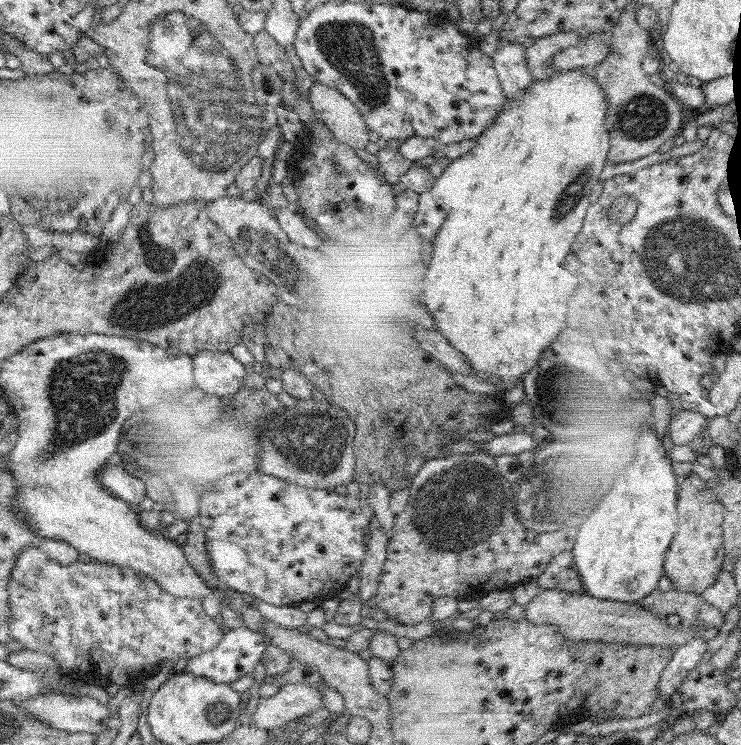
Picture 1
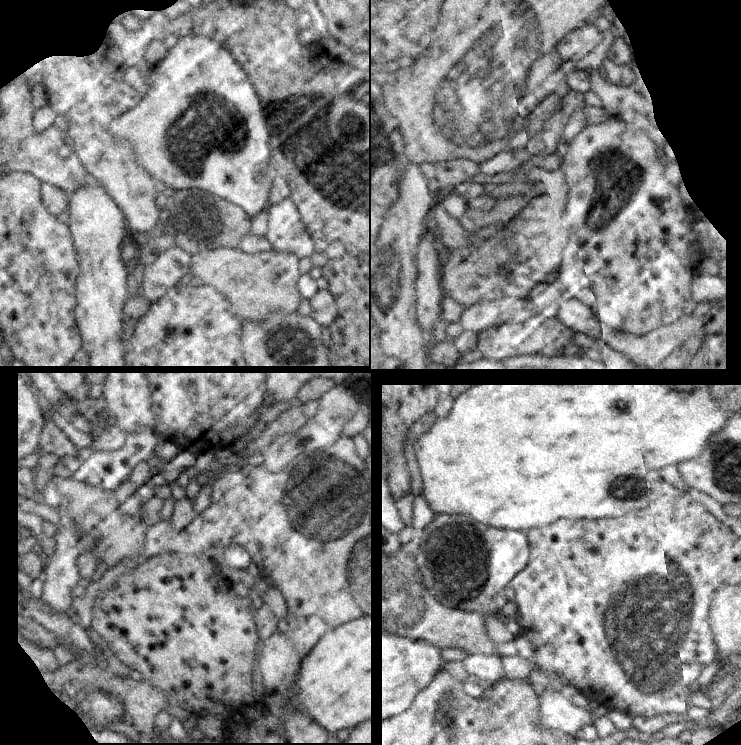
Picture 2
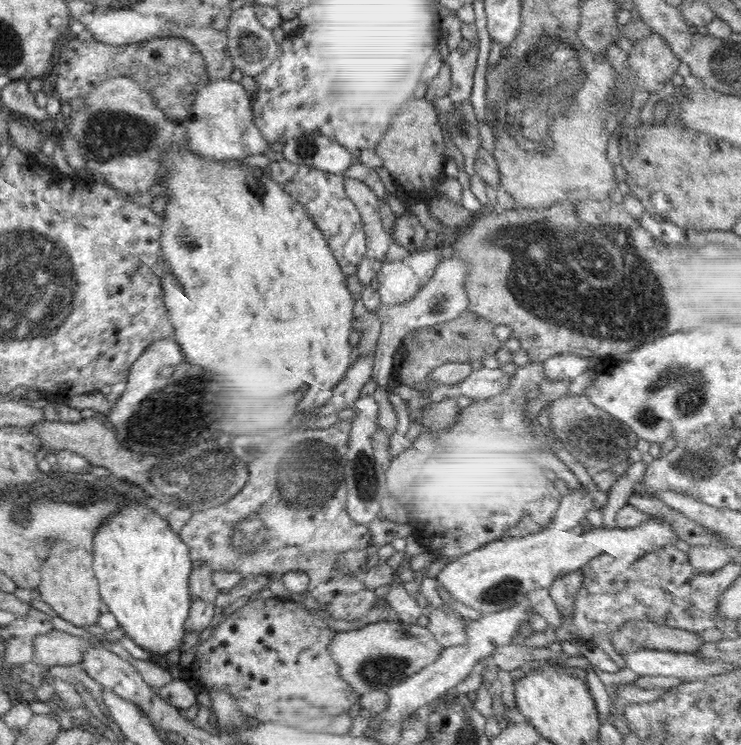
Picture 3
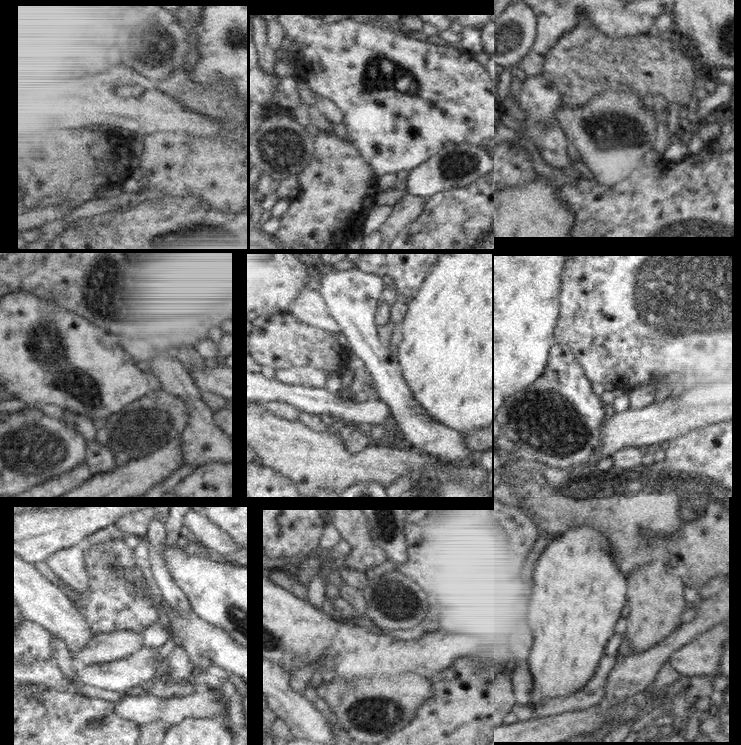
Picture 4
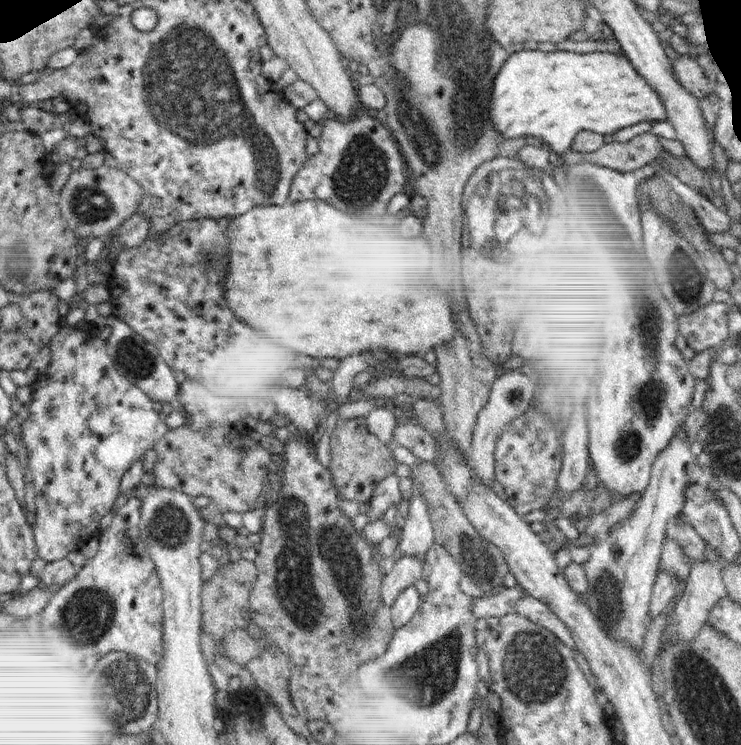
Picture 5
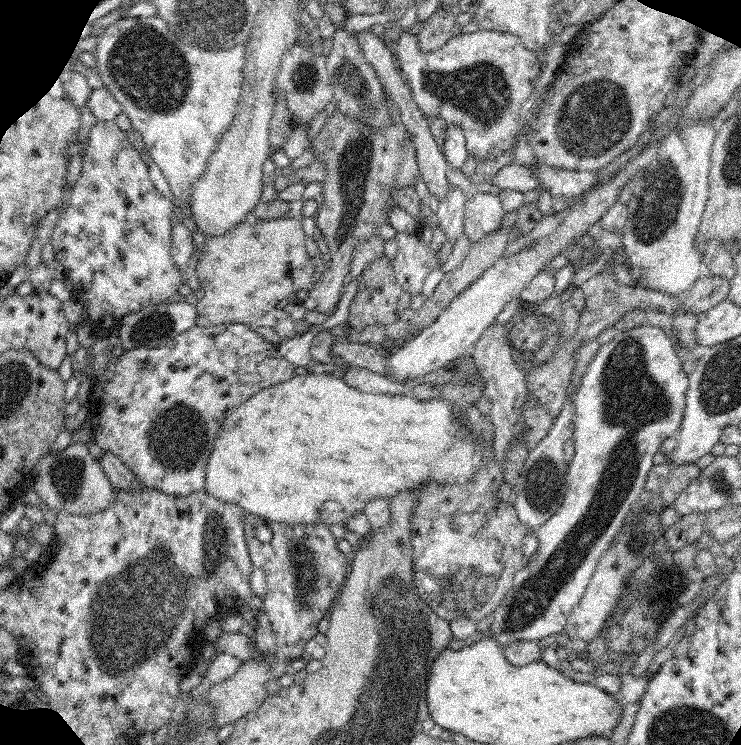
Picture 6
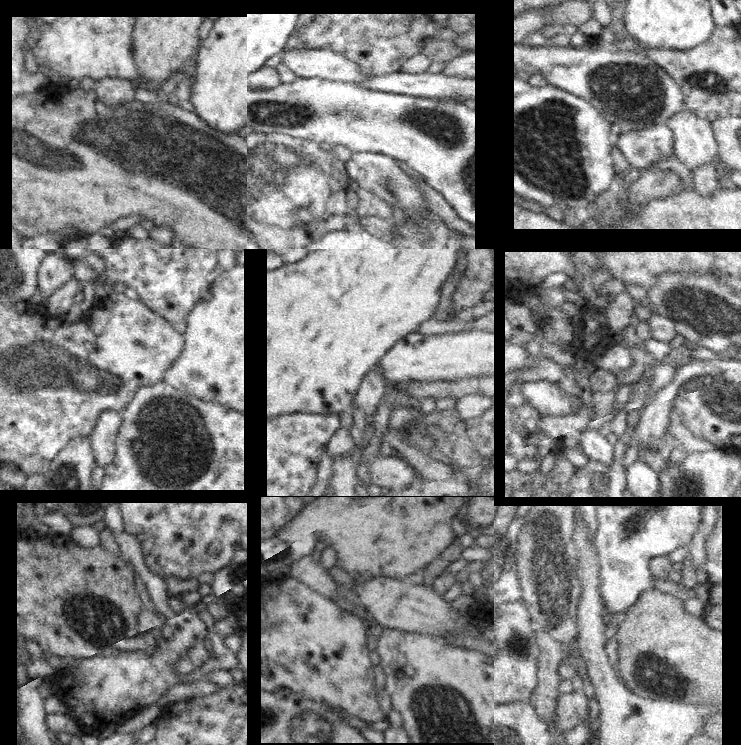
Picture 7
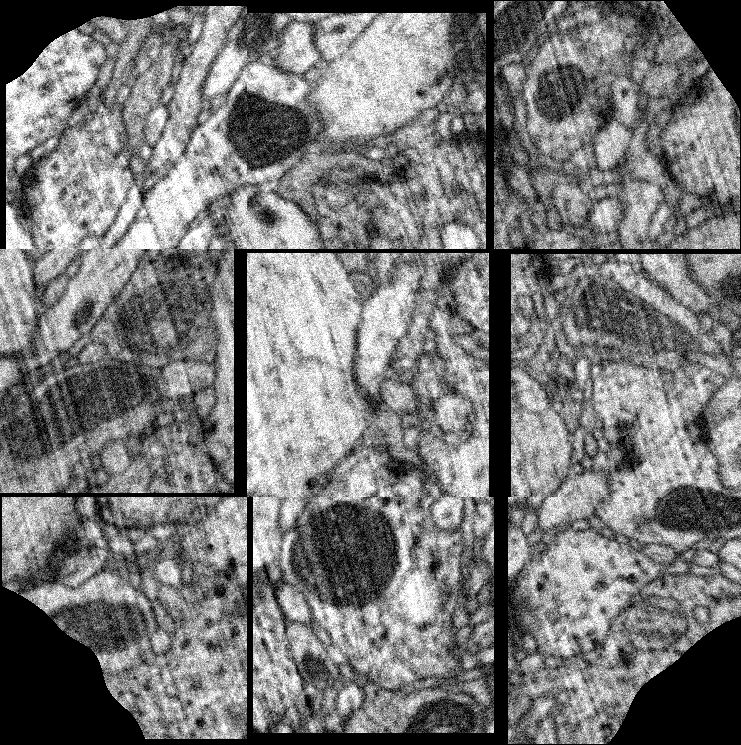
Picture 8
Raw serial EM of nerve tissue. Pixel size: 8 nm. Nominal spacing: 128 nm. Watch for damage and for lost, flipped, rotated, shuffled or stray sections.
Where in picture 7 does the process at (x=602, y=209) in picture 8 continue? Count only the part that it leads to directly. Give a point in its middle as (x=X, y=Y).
(x=641, y=481)

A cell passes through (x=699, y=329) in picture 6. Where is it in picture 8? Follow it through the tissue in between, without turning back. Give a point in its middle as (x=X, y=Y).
(x=295, y=54)

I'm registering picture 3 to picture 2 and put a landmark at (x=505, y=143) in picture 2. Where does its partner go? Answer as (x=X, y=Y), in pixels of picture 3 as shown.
(x=483, y=108)

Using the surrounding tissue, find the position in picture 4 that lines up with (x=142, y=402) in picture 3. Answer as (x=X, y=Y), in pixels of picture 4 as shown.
(x=572, y=401)

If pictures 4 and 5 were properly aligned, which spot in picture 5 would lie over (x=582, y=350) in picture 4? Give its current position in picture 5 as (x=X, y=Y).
(x=279, y=170)

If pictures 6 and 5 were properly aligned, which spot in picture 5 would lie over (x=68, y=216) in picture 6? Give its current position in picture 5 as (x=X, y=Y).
(x=34, y=449)

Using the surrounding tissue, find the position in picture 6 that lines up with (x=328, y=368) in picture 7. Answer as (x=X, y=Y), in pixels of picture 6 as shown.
(x=327, y=409)

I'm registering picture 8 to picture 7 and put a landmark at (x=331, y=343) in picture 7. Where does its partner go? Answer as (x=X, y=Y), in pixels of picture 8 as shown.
(x=317, y=388)

